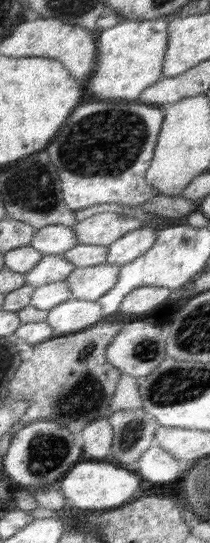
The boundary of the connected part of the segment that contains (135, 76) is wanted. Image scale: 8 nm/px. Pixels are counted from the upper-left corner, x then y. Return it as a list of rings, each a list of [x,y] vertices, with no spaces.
[[[171,17],[154,20],[121,20],[115,27],[100,30],[98,65],[86,83],[86,95],[94,99],[138,99],[142,91],[163,78],[162,64],[168,47]]]

